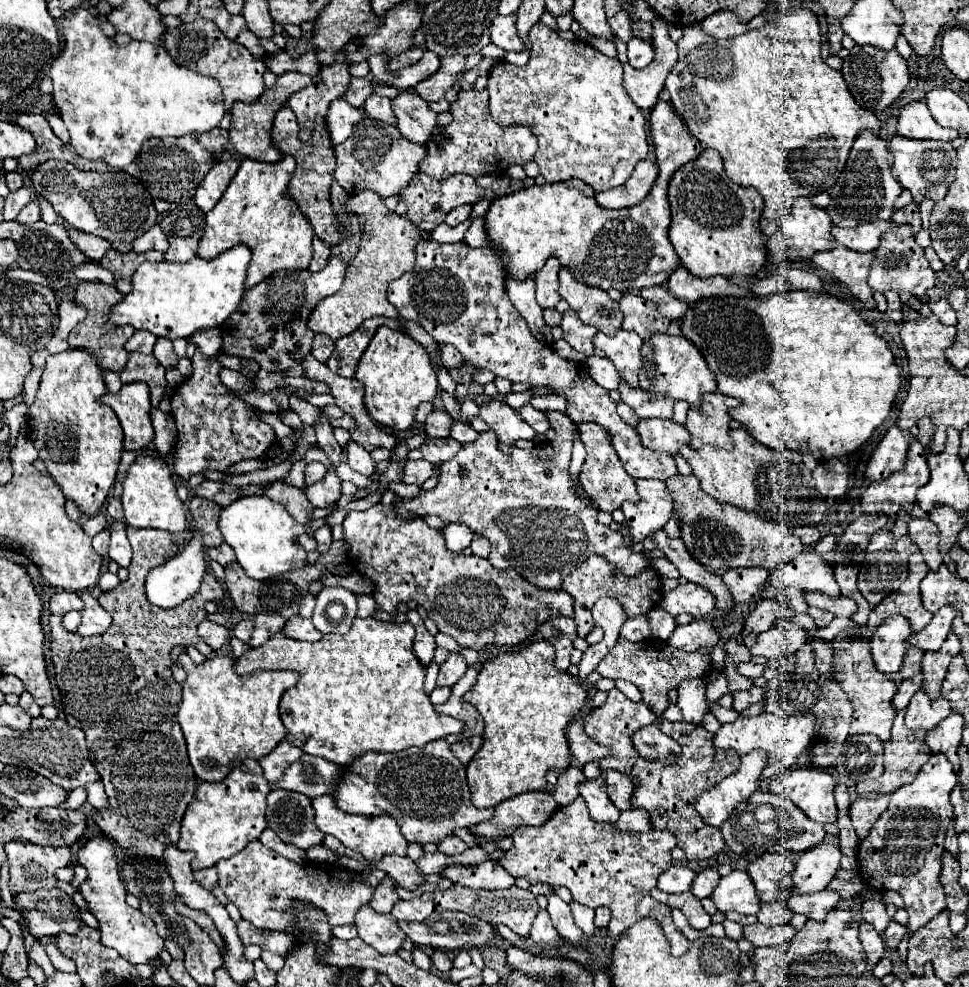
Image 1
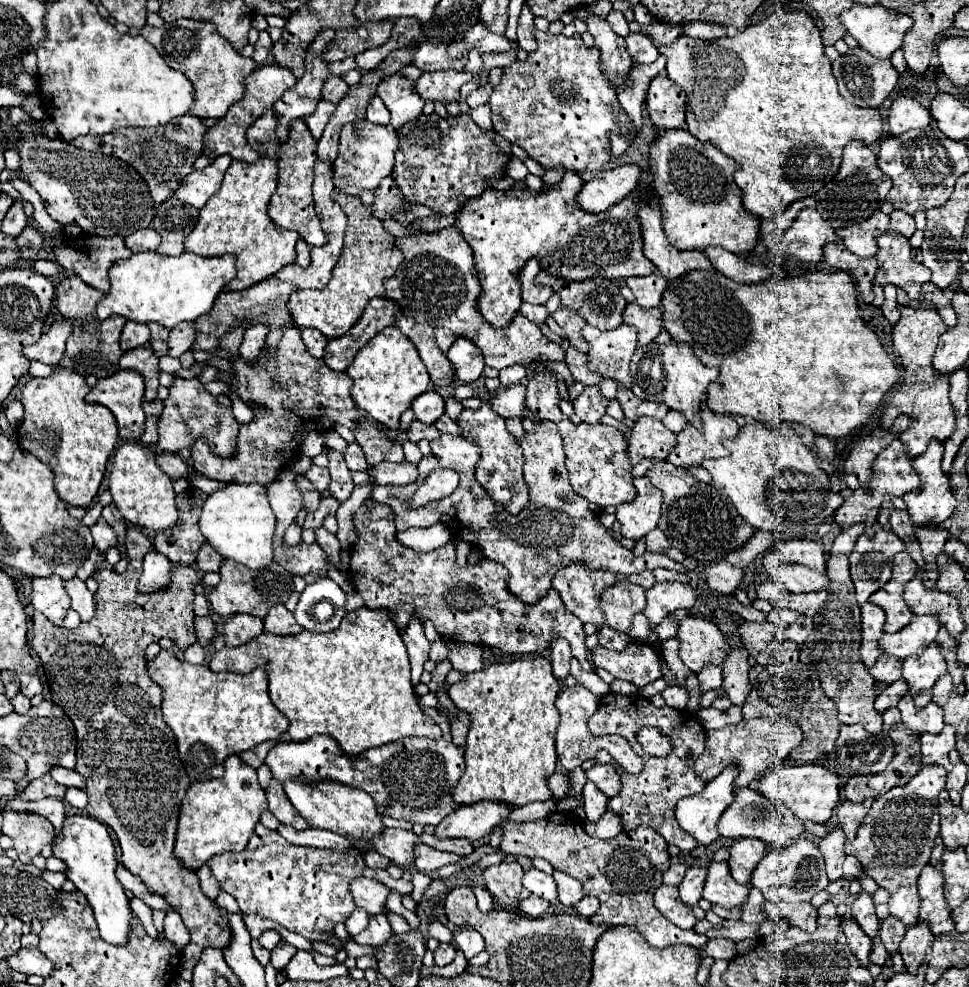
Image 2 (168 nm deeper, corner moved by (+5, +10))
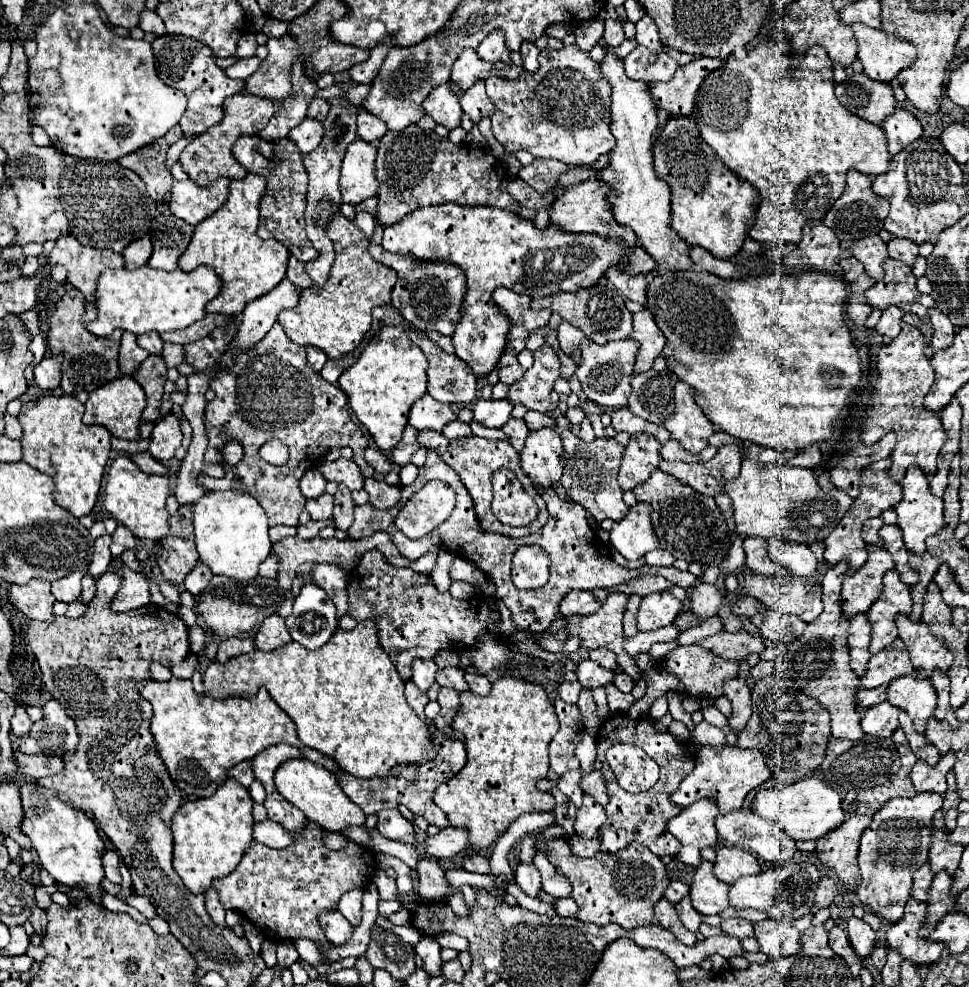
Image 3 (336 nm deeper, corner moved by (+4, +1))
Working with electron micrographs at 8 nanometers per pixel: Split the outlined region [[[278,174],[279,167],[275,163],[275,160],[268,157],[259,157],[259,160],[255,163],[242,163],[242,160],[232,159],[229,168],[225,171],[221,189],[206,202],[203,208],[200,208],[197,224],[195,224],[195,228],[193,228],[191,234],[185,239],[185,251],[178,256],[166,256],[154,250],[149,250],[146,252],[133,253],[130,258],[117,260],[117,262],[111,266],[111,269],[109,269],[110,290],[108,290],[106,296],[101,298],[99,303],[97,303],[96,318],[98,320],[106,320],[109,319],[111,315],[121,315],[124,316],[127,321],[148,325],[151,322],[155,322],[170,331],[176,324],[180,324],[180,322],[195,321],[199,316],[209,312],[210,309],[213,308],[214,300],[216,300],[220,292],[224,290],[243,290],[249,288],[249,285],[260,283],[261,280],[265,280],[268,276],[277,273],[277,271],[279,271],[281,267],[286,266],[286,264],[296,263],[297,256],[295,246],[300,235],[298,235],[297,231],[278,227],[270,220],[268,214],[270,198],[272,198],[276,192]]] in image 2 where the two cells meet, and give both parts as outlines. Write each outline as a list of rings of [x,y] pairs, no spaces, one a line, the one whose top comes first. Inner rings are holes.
[[[259,157],[255,163],[242,163],[242,160],[232,159],[229,168],[225,171],[221,189],[200,208],[197,224],[184,242],[185,251],[201,256],[221,256],[233,254],[236,257],[236,276],[228,282],[224,290],[243,290],[249,285],[260,283],[271,276],[286,264],[296,263],[296,243],[300,238],[297,231],[283,229],[275,225],[268,214],[270,198],[277,188],[279,167],[275,160],[268,157]]]
[[[154,250],[133,253],[130,258],[117,260],[109,269],[110,290],[96,306],[96,318],[106,320],[111,315],[124,316],[127,321],[150,324],[155,322],[171,330],[183,321],[195,321],[213,308],[214,300],[236,276],[236,257],[233,254],[201,256],[183,251],[178,256],[166,256]]]

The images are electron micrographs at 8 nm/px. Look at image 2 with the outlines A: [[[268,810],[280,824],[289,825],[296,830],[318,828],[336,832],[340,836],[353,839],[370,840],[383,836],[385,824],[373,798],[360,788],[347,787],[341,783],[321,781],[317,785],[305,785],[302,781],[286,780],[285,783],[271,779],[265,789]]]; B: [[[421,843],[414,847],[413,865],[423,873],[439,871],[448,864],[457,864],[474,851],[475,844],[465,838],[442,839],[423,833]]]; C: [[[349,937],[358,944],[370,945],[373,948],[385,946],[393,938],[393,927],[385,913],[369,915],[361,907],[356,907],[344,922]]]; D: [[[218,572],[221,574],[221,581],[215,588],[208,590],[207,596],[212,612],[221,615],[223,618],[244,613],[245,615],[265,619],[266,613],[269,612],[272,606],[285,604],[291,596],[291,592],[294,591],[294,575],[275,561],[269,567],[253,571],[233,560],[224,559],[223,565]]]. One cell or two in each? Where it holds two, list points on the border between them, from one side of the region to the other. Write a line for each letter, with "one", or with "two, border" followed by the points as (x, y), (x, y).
A: two, border (283, 783), (282, 788), (285, 795), (308, 826)
B: two, border (421, 843), (426, 843), (436, 849), (452, 851), (463, 857)
C: two, border (370, 915), (366, 928), (352, 937)
D: one

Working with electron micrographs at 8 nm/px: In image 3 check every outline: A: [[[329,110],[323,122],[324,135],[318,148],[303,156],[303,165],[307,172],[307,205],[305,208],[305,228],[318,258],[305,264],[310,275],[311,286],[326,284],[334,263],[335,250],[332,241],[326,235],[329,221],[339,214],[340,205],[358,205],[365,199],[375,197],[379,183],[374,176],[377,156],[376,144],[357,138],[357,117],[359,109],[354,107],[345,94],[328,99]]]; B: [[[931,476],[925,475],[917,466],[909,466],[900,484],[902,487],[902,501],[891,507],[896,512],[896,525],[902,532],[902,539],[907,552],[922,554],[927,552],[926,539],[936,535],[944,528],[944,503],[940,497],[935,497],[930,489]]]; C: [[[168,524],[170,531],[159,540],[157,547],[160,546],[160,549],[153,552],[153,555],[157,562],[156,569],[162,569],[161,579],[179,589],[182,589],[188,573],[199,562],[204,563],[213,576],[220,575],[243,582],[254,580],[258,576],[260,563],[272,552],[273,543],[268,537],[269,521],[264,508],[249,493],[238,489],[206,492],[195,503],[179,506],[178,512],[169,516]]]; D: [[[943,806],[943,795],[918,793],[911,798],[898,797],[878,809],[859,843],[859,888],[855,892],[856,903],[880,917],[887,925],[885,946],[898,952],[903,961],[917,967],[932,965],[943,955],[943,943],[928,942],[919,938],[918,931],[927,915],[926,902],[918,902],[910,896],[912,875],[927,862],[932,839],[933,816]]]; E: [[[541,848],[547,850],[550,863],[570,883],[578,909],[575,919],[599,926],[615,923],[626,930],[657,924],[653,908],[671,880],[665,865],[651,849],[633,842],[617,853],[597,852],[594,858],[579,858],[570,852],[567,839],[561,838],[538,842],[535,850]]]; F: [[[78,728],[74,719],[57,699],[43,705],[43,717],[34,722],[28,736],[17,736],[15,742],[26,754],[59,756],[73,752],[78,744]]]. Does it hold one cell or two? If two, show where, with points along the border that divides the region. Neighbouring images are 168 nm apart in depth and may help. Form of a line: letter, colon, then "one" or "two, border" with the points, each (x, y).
A: two, border (357, 138), (346, 148), (340, 164), (338, 184), (343, 201)
B: one
C: two, border (192, 504), (193, 539), (199, 561)
D: two, border (910, 896), (905, 901), (901, 918), (887, 925)
E: one
F: one

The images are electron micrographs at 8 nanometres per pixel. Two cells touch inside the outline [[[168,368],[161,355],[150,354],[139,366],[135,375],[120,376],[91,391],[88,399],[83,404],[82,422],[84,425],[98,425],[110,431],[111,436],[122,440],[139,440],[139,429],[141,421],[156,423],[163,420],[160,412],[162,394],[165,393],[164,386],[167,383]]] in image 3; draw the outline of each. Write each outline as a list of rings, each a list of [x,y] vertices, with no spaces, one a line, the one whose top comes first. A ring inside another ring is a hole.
[[[150,354],[133,375],[146,394],[147,404],[144,412],[142,412],[142,422],[156,423],[156,421],[163,420],[160,406],[163,400],[162,394],[165,393],[164,386],[167,383],[167,371],[168,368],[161,355]]]
[[[120,376],[89,393],[87,401],[83,404],[82,422],[84,425],[102,426],[110,431],[111,436],[122,440],[139,440],[138,427],[146,404],[144,389],[136,382],[134,376]]]

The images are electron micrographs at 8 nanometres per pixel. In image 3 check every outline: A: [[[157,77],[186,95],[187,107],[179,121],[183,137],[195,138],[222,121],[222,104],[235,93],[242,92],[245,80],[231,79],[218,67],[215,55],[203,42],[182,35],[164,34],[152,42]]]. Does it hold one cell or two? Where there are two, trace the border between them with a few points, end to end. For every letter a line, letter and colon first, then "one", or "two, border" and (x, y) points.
A: one

